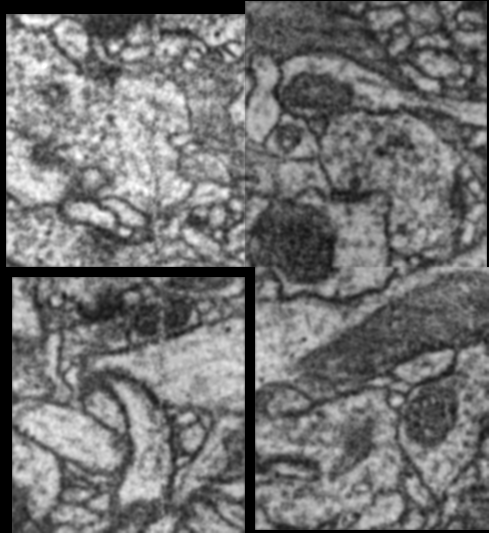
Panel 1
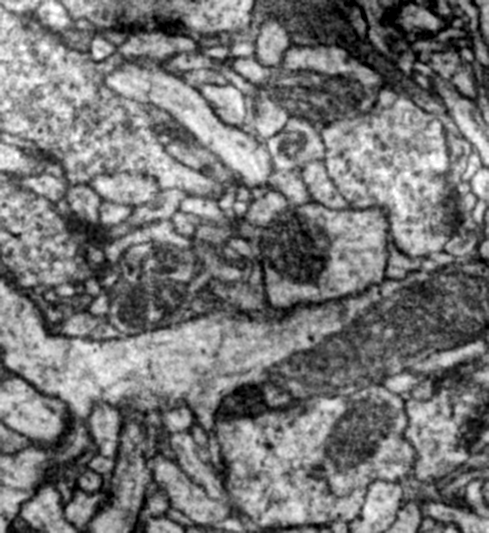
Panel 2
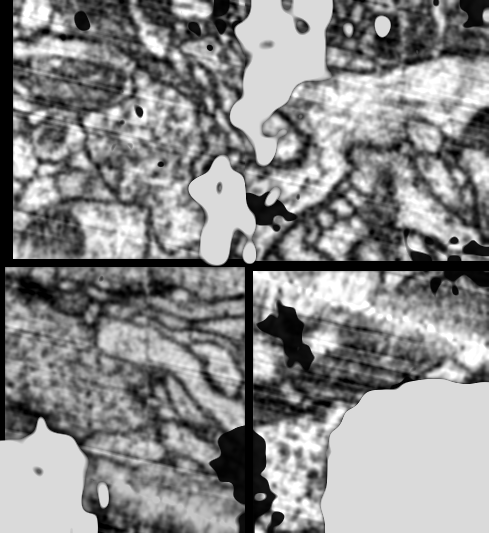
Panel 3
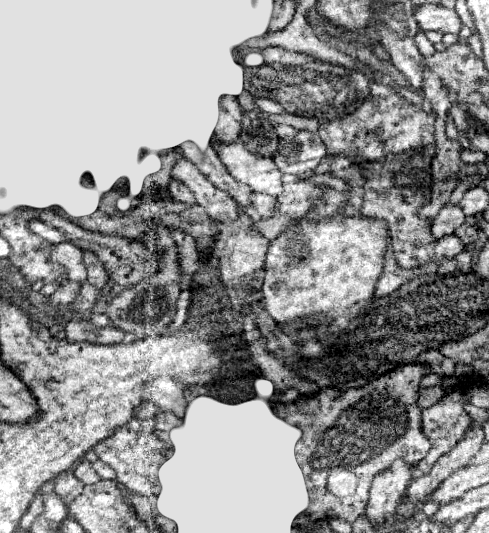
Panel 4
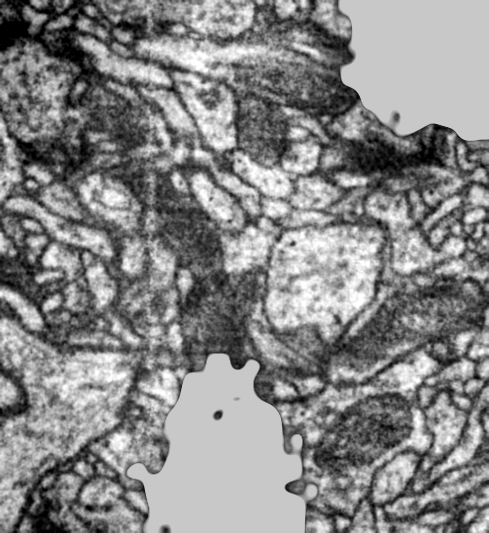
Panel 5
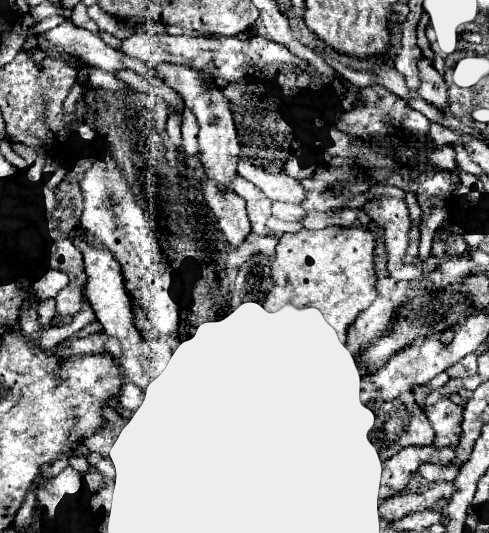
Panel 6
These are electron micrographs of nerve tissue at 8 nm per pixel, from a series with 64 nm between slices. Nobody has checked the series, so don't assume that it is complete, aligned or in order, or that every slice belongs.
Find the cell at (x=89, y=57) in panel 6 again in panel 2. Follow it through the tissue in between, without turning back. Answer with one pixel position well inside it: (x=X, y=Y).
(x=239, y=151)

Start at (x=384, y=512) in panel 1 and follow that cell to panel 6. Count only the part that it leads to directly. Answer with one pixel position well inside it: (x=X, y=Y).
(x=393, y=475)

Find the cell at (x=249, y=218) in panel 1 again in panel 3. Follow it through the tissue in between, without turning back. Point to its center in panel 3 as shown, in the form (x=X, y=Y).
(x=43, y=191)

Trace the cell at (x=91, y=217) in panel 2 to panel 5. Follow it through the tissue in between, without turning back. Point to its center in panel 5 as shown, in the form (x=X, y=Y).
(x=40, y=171)

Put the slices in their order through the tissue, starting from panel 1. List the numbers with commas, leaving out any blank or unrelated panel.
1, 2, 3, 4, 5, 6

